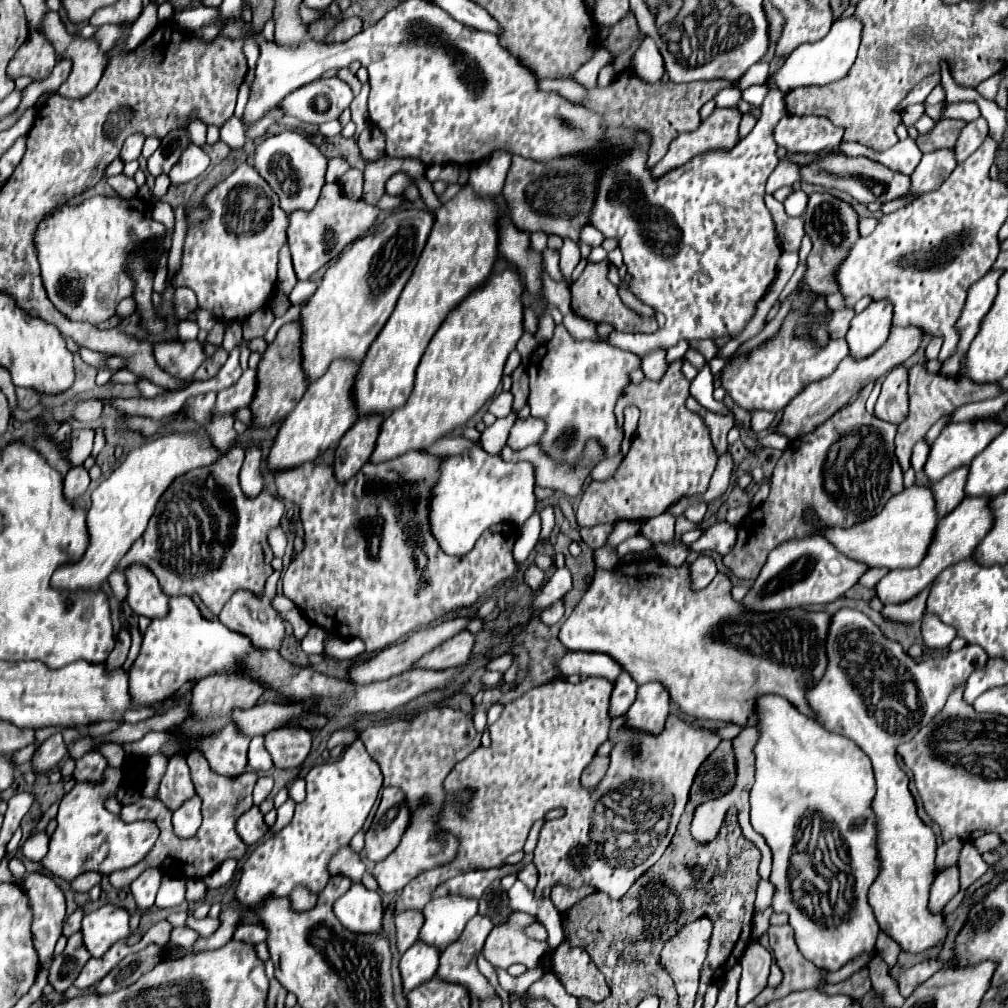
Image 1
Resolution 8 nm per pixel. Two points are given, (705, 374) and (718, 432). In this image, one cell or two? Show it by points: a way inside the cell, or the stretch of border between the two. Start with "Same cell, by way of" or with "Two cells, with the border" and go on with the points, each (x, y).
Two cells, with the border (691, 396), (702, 407), (706, 407), (706, 409), (714, 413), (722, 415), (729, 415), (731, 413)

